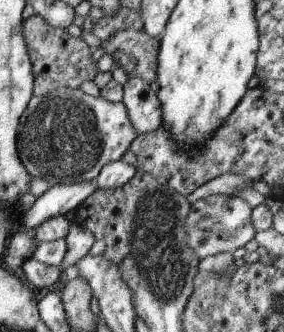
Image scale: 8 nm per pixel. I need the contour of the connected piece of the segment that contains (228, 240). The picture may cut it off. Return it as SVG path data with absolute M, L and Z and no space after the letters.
M214 194L194 201L190 204L187 219L185 219L187 247L199 259L221 252L233 254L235 249L244 247L245 243L255 235L249 218L251 209L251 206L238 196Z

